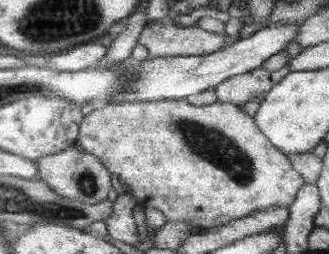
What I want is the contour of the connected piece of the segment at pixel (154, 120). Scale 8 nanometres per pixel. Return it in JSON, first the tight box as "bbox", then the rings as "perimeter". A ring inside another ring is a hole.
{"bbox":[79,99,307,234],"perimeter":[[[168,99],[154,102],[112,102],[102,109],[95,109],[83,120],[81,125],[81,134],[79,137],[79,145],[89,153],[95,154],[100,160],[113,172],[118,174],[122,180],[133,190],[133,196],[137,199],[138,205],[145,208],[157,208],[162,211],[168,222],[192,222],[192,232],[196,234],[208,234],[210,230],[218,228],[218,226],[226,226],[230,222],[240,220],[260,212],[260,210],[268,210],[272,206],[292,206],[299,197],[299,192],[303,186],[307,184],[307,179],[299,170],[296,170],[292,164],[291,158],[284,154],[283,150],[275,145],[268,136],[259,127],[255,115],[251,115],[245,111],[239,104],[234,103],[214,103],[206,106],[196,106],[187,99]]]}

